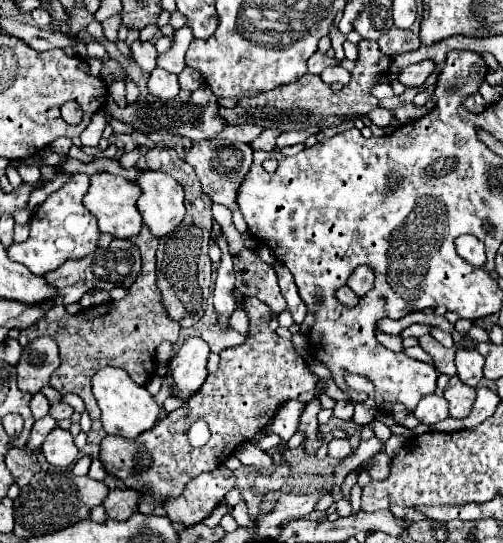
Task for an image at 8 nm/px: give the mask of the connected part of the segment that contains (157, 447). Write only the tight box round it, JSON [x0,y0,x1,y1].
[99,298,319,504]

